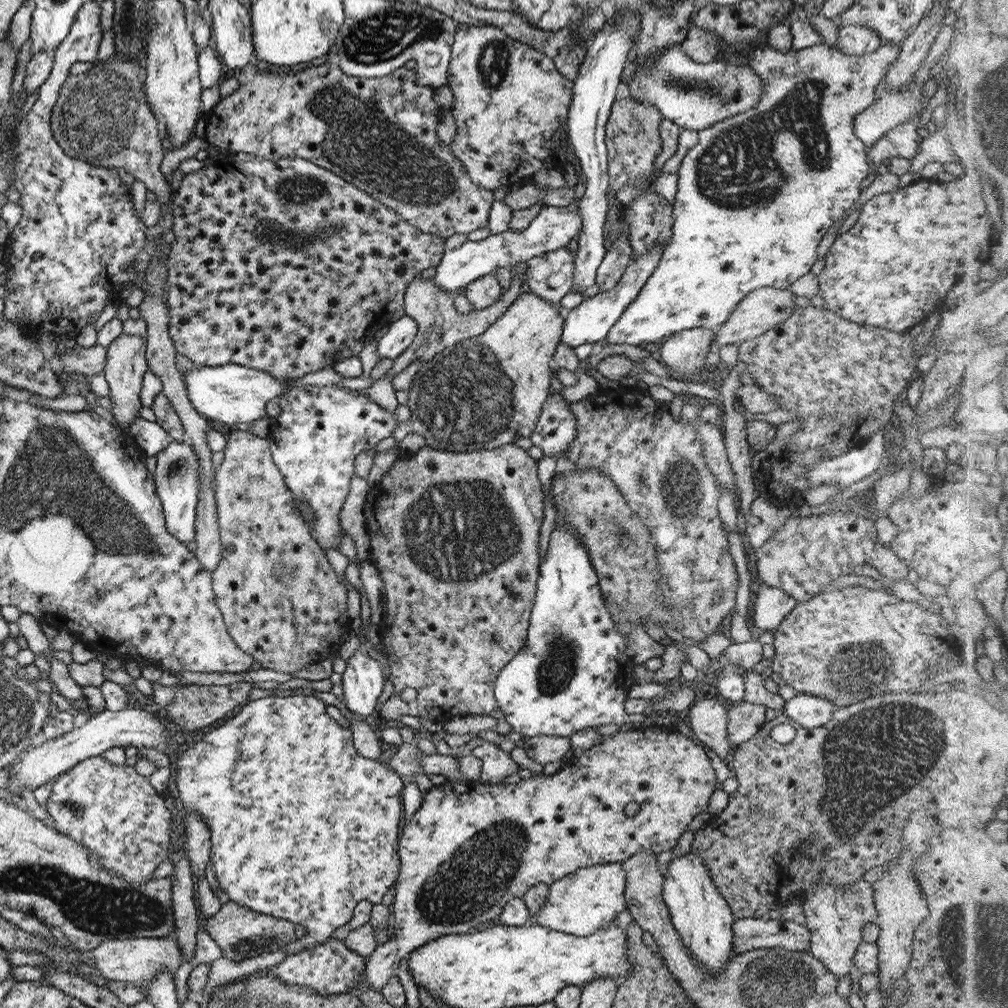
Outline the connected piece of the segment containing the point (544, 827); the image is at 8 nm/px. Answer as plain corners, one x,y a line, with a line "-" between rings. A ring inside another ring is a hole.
656,725
647,728
634,728
631,732
617,732
608,738
599,738
593,746
577,750
575,755
573,753
573,756
567,761
563,761
563,764
555,772
520,779
521,781
506,786
501,783
479,783
477,780
447,780
441,785
433,786
425,795
419,795
423,801
421,801
413,817
402,826
401,835
396,842
400,863
395,884
391,889
394,896
394,903
389,906
391,934
387,942
377,944
370,957
365,959
363,974
368,987
381,991
389,978
396,975
399,961
405,959
412,950
423,946
425,942
448,934
469,933
473,930
473,926
487,922
487,920
495,920
505,903
512,898
522,898
529,886
537,883
549,886
581,867
601,863
621,863
638,850
650,850
651,853
657,855
663,850
673,848
681,833
687,829
687,824
693,820
693,816
705,812
709,796
715,790
716,782
715,773
709,765
709,758
701,747
698,747
690,738
683,736
676,730
-
629,802
636,802
639,805
638,812
631,817
623,813
623,806

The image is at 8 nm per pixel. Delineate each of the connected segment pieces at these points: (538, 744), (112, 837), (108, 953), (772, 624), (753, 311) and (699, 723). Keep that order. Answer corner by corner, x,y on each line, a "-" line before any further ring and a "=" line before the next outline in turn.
559,736
525,737
519,745
525,751
527,758
540,764
563,760
565,752
573,750
569,738
=
100,756
86,758
55,778
49,798
43,805
47,814
53,818
53,829
83,849
90,850
98,858
101,868
122,881
141,882
153,878
155,867
167,859
170,844
169,812
164,799
159,797
147,779
137,774
132,766
115,766
=
161,937
161,938
131,938
127,940
105,940
100,942
97,946
94,946
92,950
93,960
95,961
95,970
99,970
100,976
105,979
114,980
117,982
131,982
135,985
145,985
152,982
158,974
158,970
166,968
166,970
177,970
179,965
182,964
182,954
180,946
173,937
=
759,587
753,602
753,626
762,631
775,631
781,620
796,606
795,599
779,588
=
759,287
752,290
734,306
729,318
715,329
712,344
719,347
727,344
736,345
763,334
776,324
781,324
796,308
793,296
794,294
786,288
=
713,693
698,699
685,710
687,726
695,734
697,740
705,744
719,757
726,760
726,754
735,746
727,742
726,710

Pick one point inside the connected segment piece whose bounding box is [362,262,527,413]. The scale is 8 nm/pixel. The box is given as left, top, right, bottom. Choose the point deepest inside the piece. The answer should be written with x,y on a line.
439,325

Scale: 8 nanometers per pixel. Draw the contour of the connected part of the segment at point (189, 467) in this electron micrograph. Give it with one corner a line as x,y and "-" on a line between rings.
171,440
163,450
156,452
155,469
151,472
151,481
158,496
163,513
164,528
179,542
194,539
196,521
196,502
198,499
198,462
194,450
186,441

